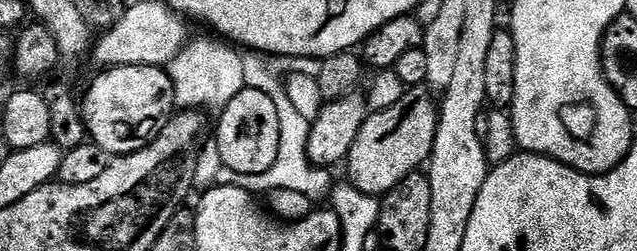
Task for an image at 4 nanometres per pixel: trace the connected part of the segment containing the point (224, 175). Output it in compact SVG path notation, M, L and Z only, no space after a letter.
M263 54L244 55L241 62L241 70L245 73L247 87L261 90L261 94L269 94L269 98L273 98L273 106L277 106L277 122L281 122L281 146L277 150L277 162L273 162L273 166L269 166L269 170L265 170L265 174L238 174L235 170L229 170L228 167L223 166L216 178L216 185L237 186L238 189L252 194L260 194L259 192L270 194L273 190L297 190L308 196L313 202L326 201L330 197L333 187L332 173L328 169L318 168L316 164L311 163L307 153L311 121L305 119L294 108L287 93L283 68L279 64L282 63Z

